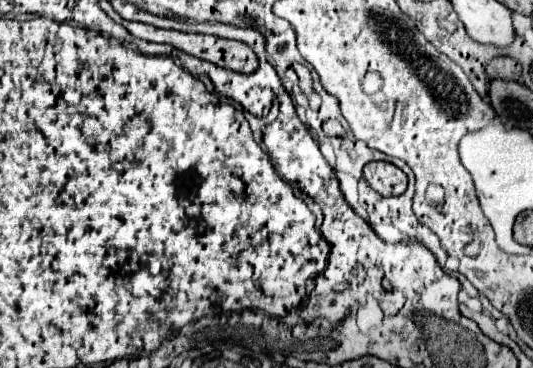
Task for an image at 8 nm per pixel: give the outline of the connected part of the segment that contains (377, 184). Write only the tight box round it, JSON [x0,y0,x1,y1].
[363,162,407,197]

